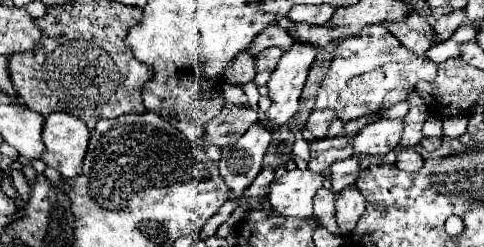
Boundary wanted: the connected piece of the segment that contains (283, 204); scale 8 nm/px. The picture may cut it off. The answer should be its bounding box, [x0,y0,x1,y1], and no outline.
[268,168,324,218]

